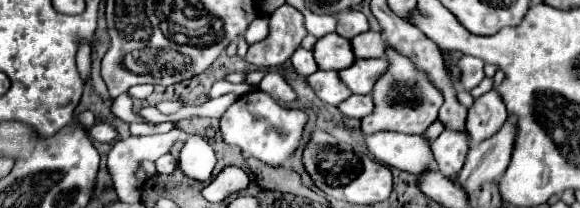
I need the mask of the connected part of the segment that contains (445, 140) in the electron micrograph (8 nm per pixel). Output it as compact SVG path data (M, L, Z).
M445 129L431 143L431 149L433 149L439 171L445 177L455 177L463 169L469 147L471 147L471 143L469 143L469 133L467 131Z

